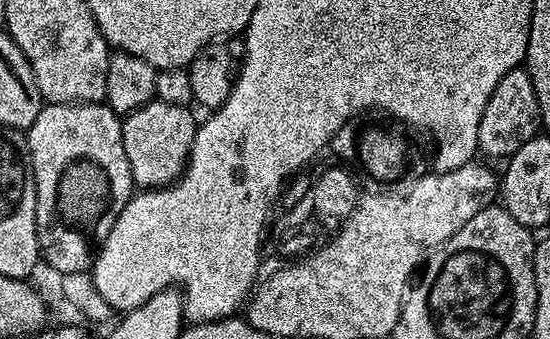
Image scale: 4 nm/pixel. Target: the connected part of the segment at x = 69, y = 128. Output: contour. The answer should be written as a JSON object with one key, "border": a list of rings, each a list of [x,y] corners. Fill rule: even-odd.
{"border":[[[62,102],[45,105],[38,120],[28,127],[26,137],[30,152],[32,179],[36,185],[36,231],[40,256],[59,272],[82,273],[91,267],[101,242],[110,236],[122,208],[134,193],[130,164],[122,140],[121,115],[99,102]]]}

